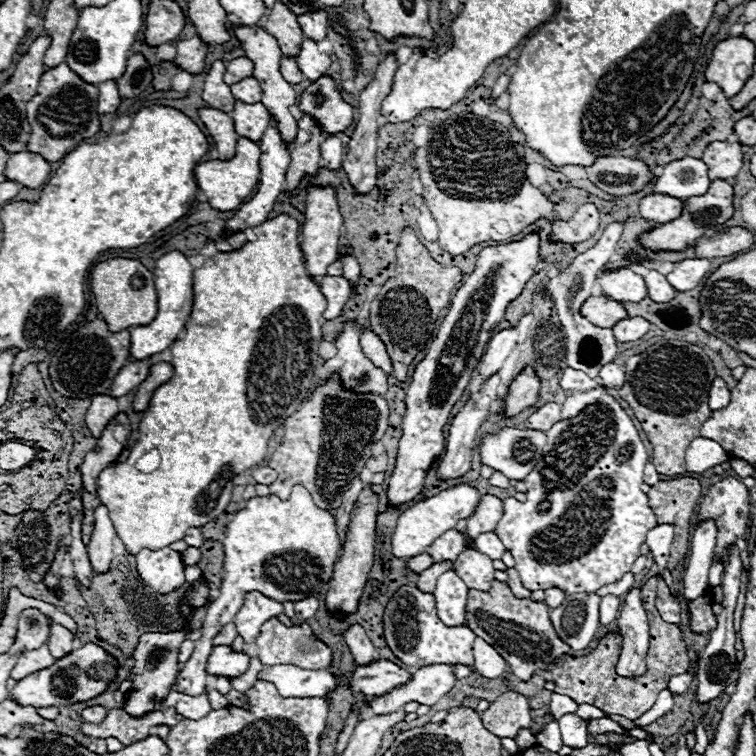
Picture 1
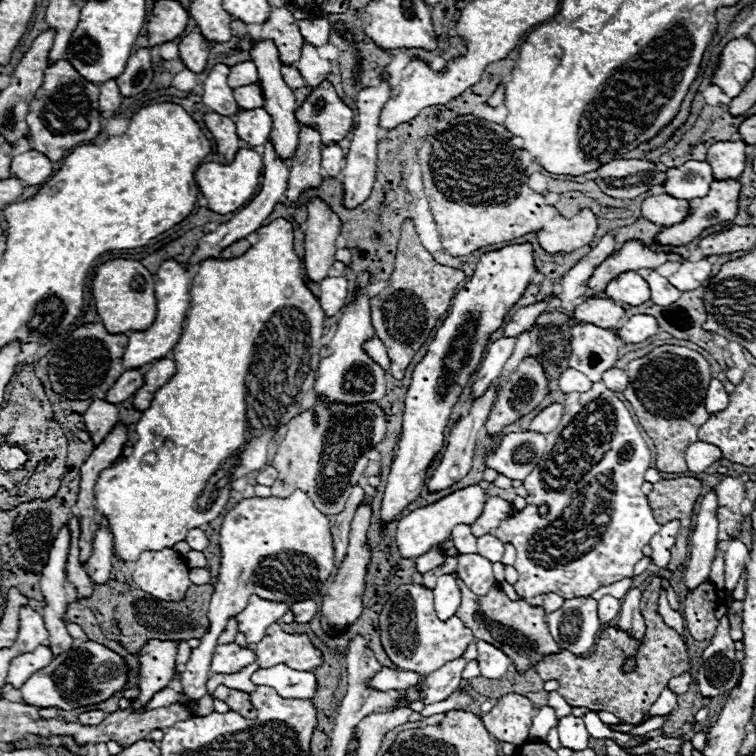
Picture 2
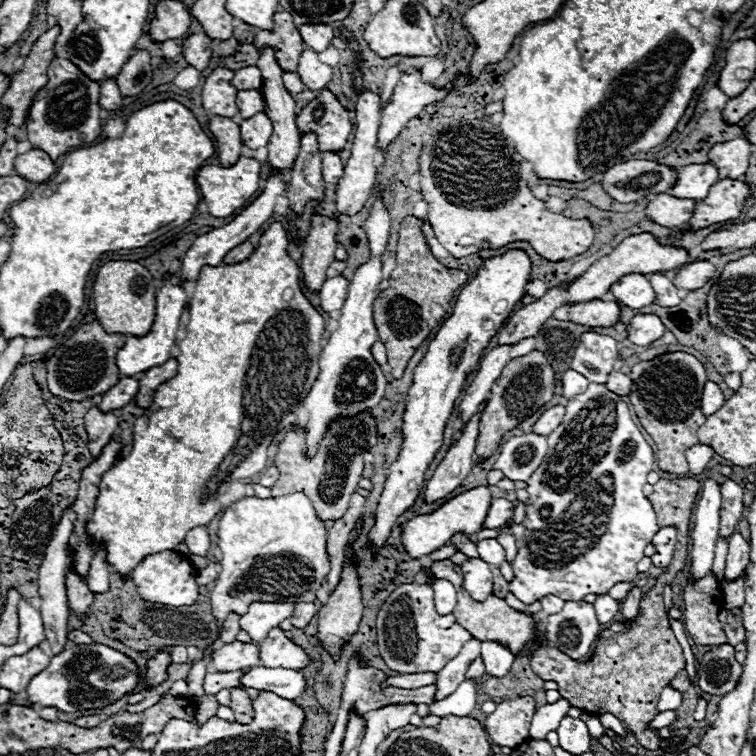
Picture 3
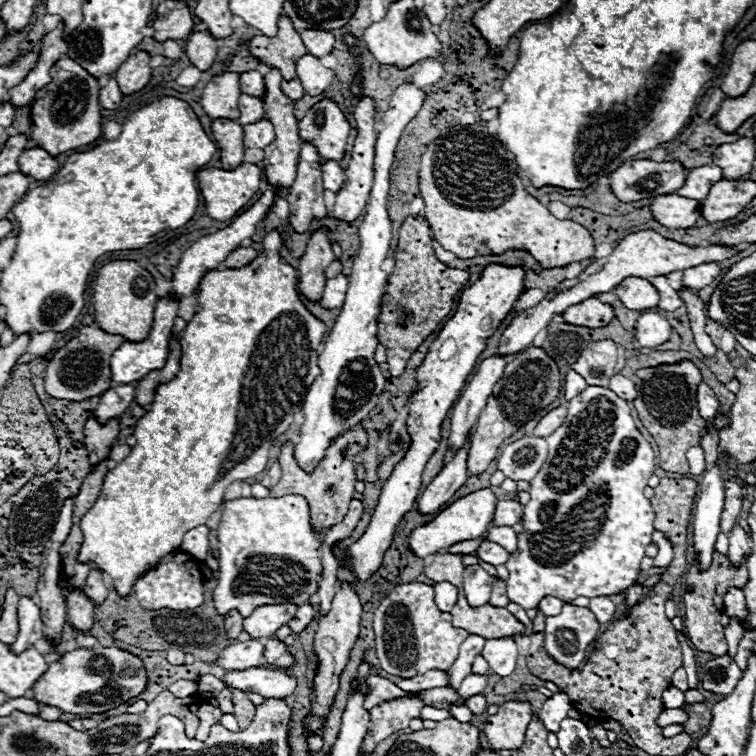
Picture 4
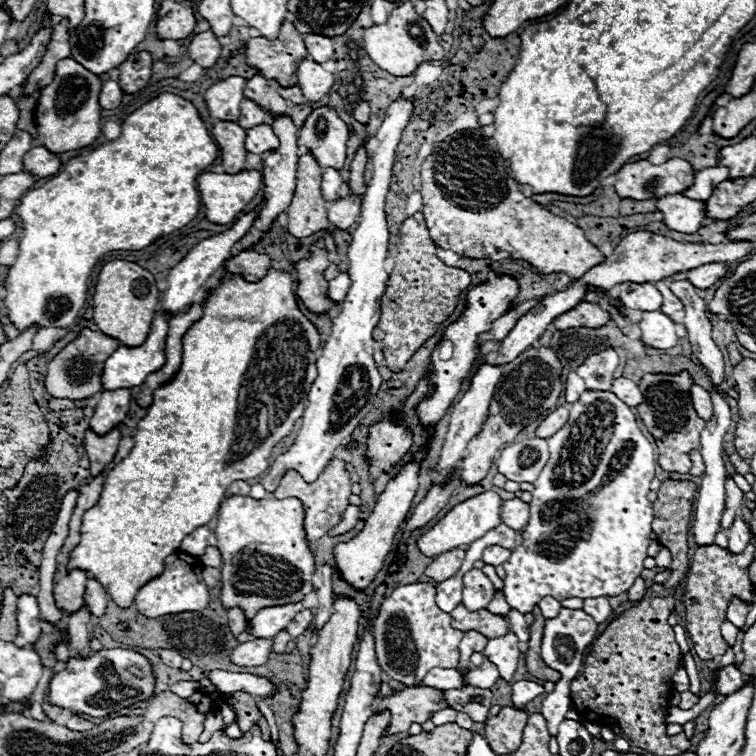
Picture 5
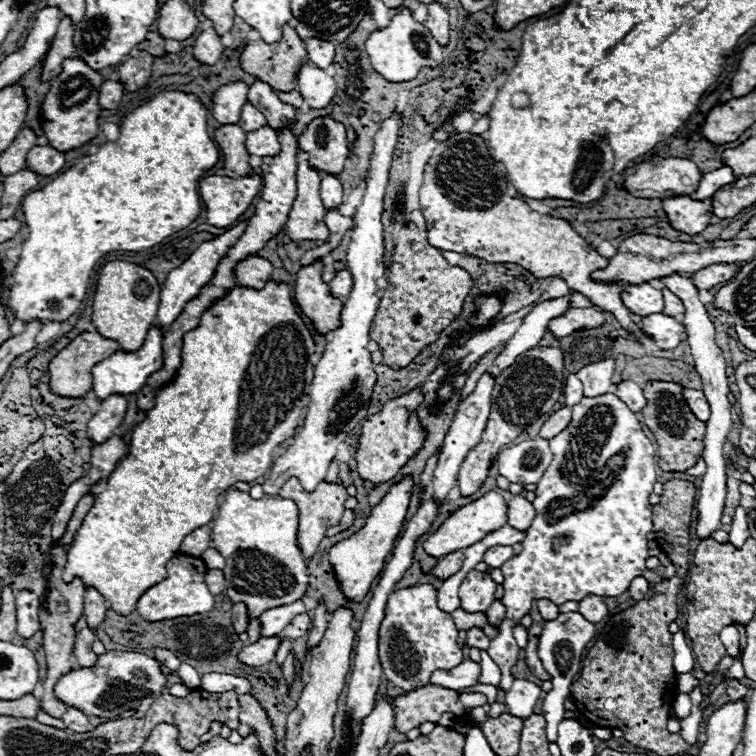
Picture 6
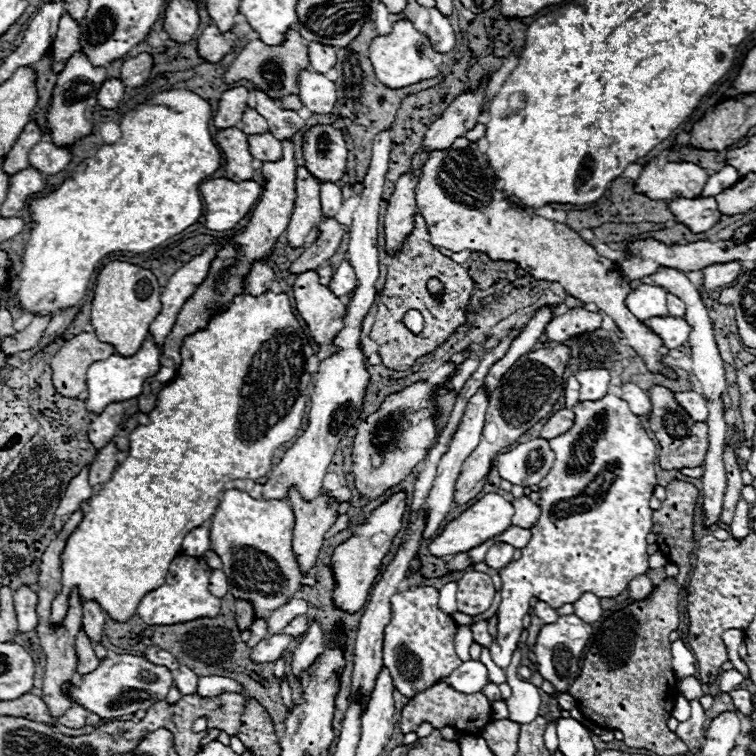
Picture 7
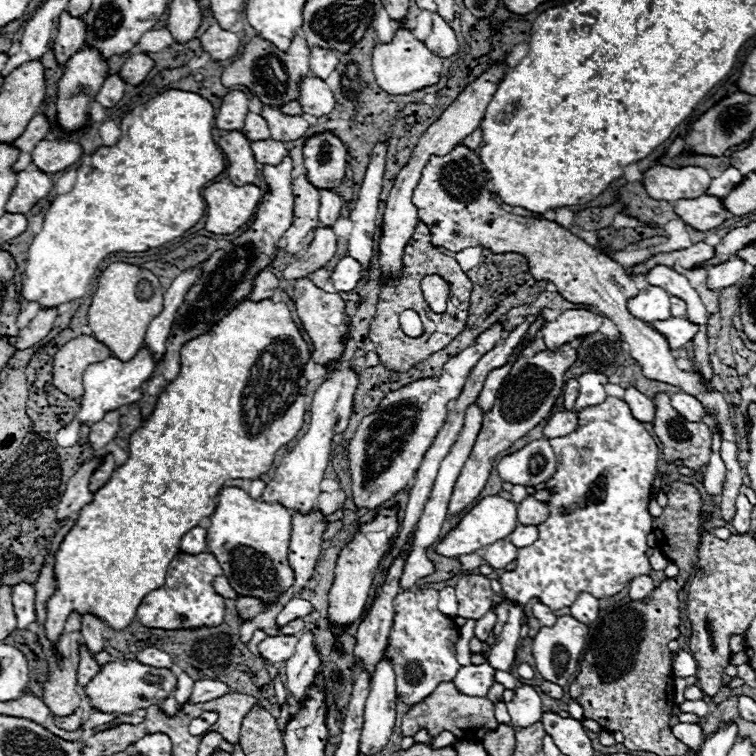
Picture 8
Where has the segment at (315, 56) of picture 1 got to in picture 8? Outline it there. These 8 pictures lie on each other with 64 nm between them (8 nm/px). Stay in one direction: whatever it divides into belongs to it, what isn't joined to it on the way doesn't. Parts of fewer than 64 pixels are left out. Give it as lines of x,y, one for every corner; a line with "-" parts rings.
312,74
302,78
298,102
302,104
304,112
314,114
314,116
326,116
336,106
336,98
334,98
330,86
322,78
316,78

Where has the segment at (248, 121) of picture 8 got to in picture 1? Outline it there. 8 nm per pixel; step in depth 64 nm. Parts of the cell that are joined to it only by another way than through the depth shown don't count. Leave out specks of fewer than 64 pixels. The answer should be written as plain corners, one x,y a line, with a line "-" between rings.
254,76
244,78
244,80
236,82
236,84
232,84
230,88
232,88
236,100
246,100
248,104
262,100
262,88
260,88
260,84
258,84
258,80

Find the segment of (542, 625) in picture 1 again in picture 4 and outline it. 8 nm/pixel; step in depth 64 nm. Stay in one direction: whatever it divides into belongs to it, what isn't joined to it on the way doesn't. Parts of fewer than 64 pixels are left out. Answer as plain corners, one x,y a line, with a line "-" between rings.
462,586
458,588
460,596
456,606
452,608
452,624
464,628
470,634
478,634
484,640
490,638
518,638
526,632
524,624
512,616
506,608
496,608
490,602
478,608
472,608
468,600
464,600

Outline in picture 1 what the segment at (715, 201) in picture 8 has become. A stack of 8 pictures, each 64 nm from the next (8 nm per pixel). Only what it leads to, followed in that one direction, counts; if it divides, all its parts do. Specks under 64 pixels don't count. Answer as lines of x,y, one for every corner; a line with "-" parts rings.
650,194
650,196
644,196
640,200
640,216
650,220
650,222
656,222
656,224
664,224
664,222
670,222
674,218
678,218
682,214
682,200
678,198
672,198
672,196
662,196
662,194

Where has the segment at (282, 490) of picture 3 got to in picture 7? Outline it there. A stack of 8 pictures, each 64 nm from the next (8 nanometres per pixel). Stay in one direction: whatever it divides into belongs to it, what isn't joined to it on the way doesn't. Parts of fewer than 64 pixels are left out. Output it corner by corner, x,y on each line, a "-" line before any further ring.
294,486
288,490
288,502
294,508
296,516
294,554
300,568
306,572
314,566
326,530
330,530
338,518
340,504
334,498
330,498
326,492
306,502

